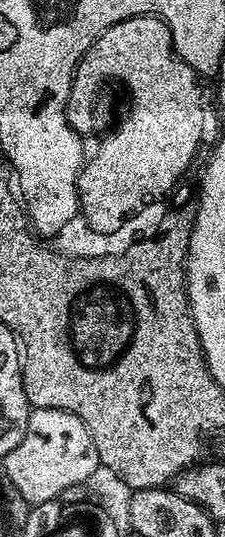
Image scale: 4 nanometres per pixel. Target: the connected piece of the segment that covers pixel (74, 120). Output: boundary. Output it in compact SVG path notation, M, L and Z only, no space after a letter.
M133 16L124 22L116 22L116 26L104 30L104 34L100 34L100 38L92 42L86 55L80 58L70 83L66 117L72 130L80 134L86 132L85 128L90 124L90 107L105 80L119 80L126 87L130 105L127 106L122 121L115 126L108 142L103 141L99 145L97 160L93 160L89 167L81 165L77 173L76 190L83 196L86 214L90 216L90 220L94 220L95 228L117 228L120 218L126 212L138 208L140 200L122 200L122 194L126 194L126 190L132 190L132 184L152 186L152 180L156 178L158 193L163 198L170 196L170 191L177 186L178 179L185 174L186 167L193 162L194 155L202 144L202 131L206 128L206 104L202 101L199 73L175 52L170 28L162 21L161 16Z

